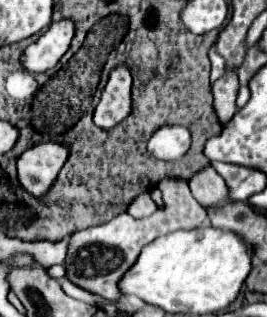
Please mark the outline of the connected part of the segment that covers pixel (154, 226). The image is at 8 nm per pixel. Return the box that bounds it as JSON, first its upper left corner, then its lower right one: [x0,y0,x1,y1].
[66,178,208,300]

